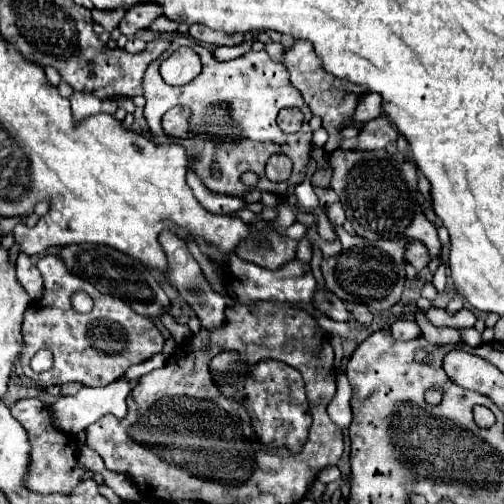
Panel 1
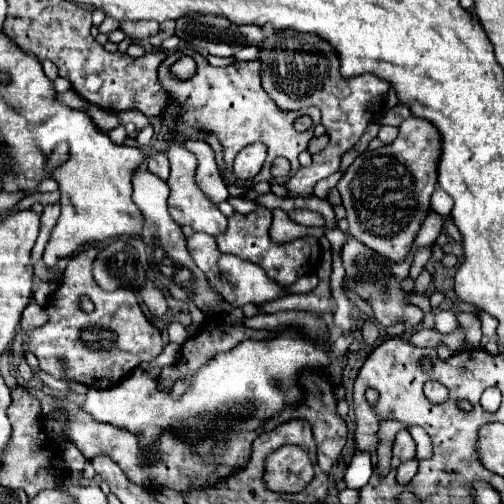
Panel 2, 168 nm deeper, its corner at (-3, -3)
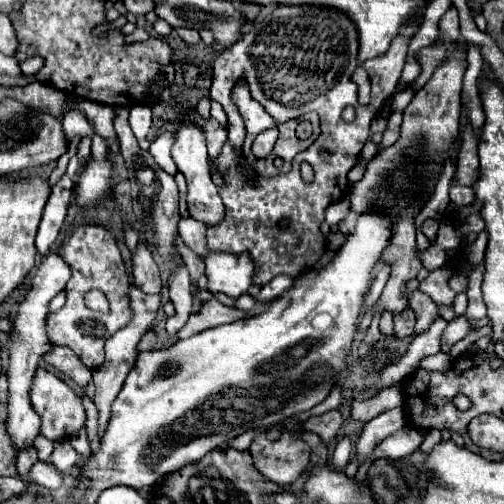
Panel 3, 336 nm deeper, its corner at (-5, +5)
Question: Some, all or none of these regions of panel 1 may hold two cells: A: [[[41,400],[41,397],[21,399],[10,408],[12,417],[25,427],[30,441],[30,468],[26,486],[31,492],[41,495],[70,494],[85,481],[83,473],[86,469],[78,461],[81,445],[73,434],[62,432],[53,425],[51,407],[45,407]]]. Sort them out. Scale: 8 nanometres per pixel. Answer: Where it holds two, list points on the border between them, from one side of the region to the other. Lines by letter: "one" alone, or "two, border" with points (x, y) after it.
A: one

